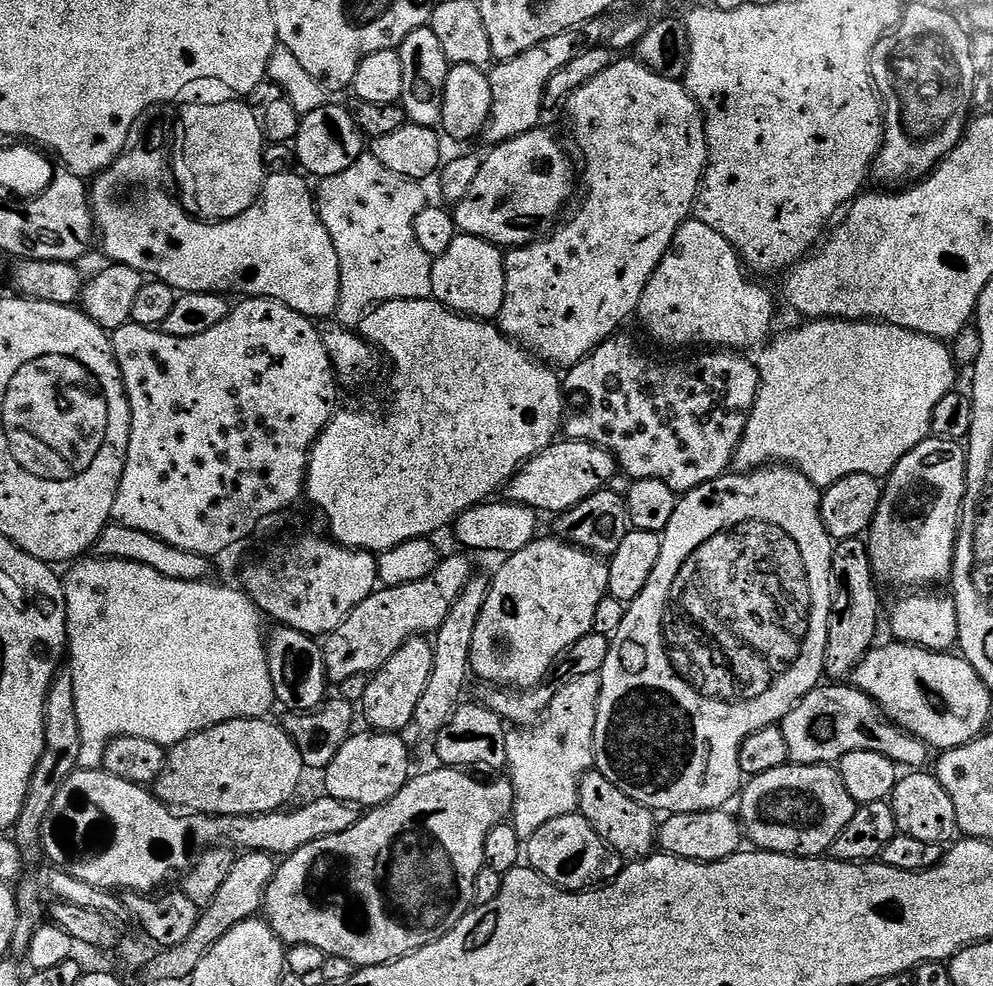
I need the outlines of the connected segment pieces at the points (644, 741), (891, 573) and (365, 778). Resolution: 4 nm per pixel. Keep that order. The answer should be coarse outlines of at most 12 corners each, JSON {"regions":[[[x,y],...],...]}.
{"regions":[[[792,466],[679,497],[598,673],[594,768],[714,812],[825,675]],[[929,438],[889,472],[866,533],[877,585],[952,574],[963,443]],[[403,735],[349,736],[323,791],[371,810],[413,769]]]}

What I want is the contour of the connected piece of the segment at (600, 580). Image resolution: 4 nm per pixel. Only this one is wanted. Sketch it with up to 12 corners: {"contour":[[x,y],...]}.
{"contour":[[537,538],[491,577],[470,642],[488,686],[545,683],[592,631],[608,565]]}

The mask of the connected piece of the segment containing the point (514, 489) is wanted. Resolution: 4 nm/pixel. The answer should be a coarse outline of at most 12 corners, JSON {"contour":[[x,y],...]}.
{"contour":[[557,439],[508,483],[507,499],[569,512],[618,476],[601,444]]}

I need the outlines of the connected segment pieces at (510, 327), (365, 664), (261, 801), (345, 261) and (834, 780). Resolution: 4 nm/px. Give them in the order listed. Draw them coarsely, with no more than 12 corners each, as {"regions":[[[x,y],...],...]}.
{"regions":[[[680,80],[566,101],[584,197],[504,257],[498,327],[574,367],[637,315],[708,169]],[[474,569],[370,593],[323,641],[329,681],[375,674],[435,634]],[[222,722],[171,745],[155,795],[202,816],[283,809],[287,730]],[[360,156],[314,192],[338,250],[335,319],[429,299],[424,192]],[[839,767],[751,777],[738,819],[753,849],[832,849],[858,807]]]}

